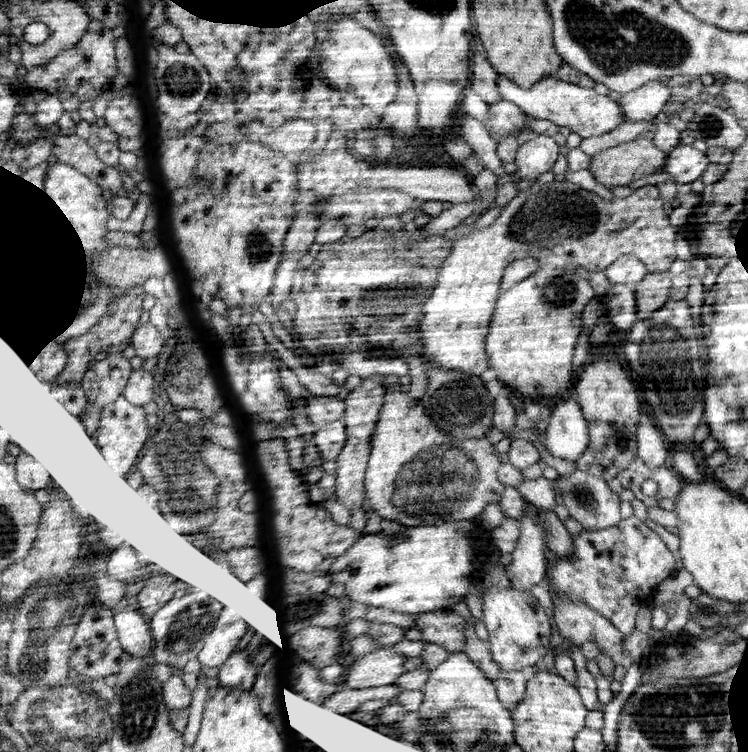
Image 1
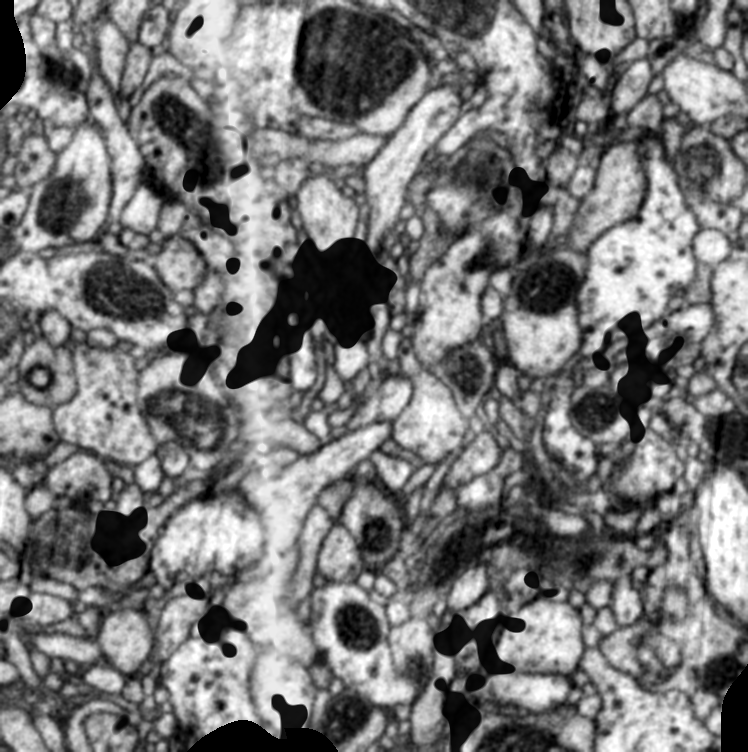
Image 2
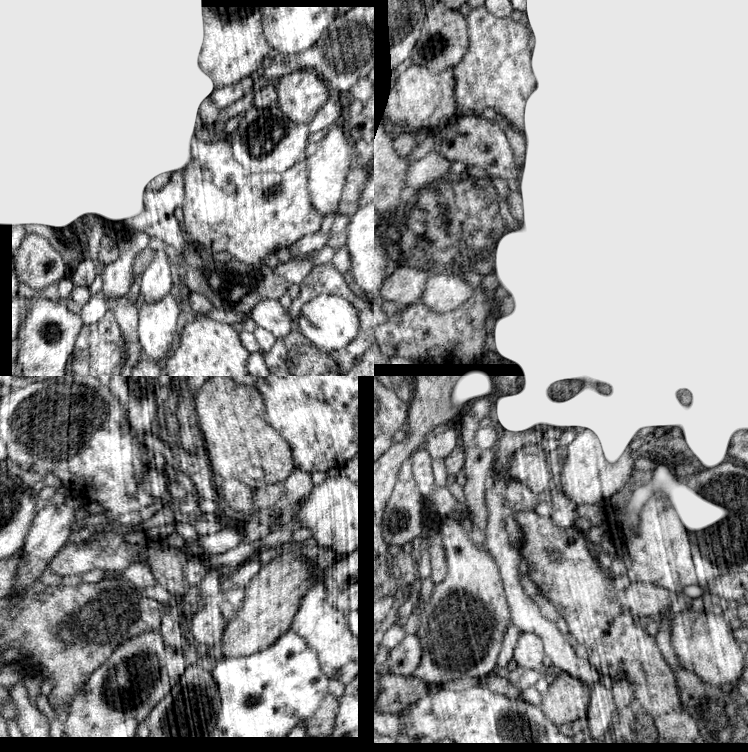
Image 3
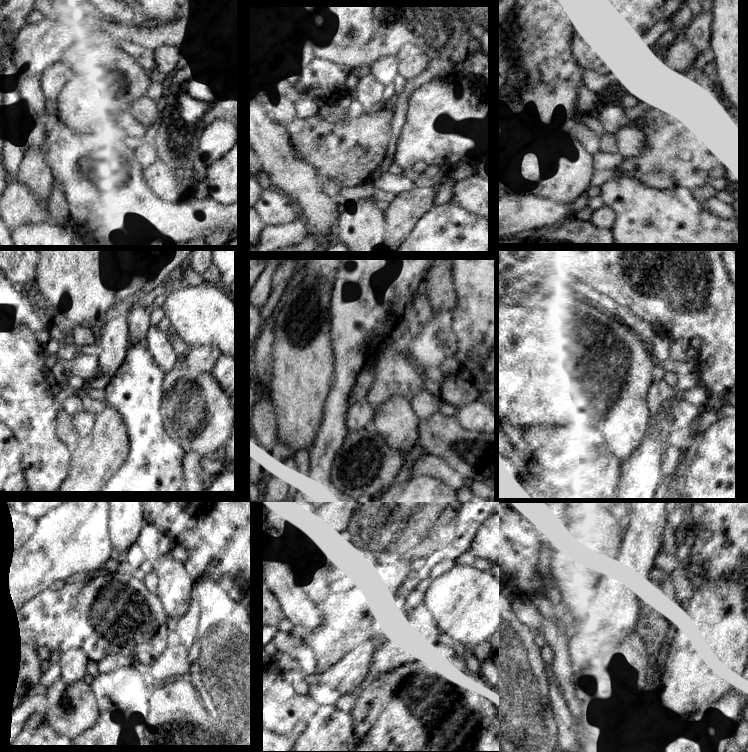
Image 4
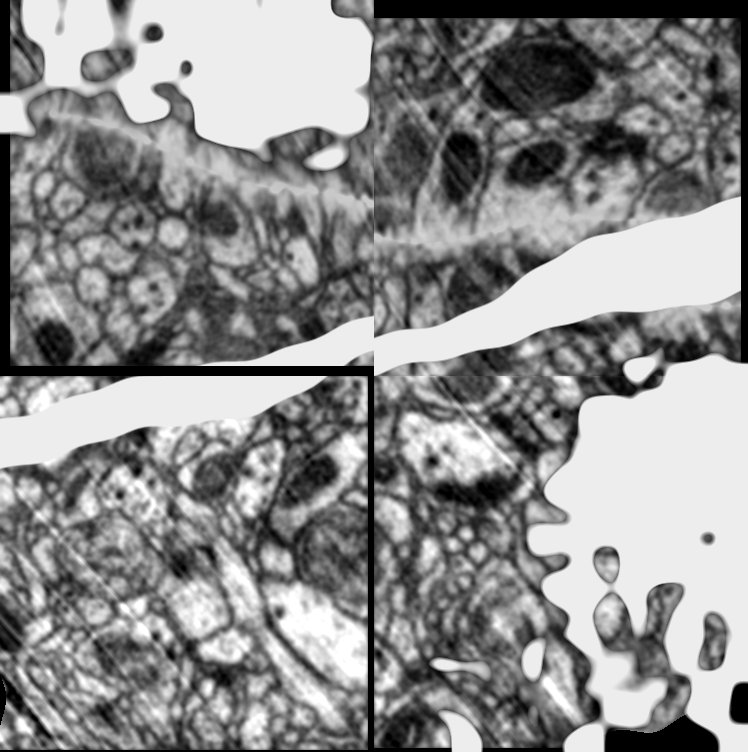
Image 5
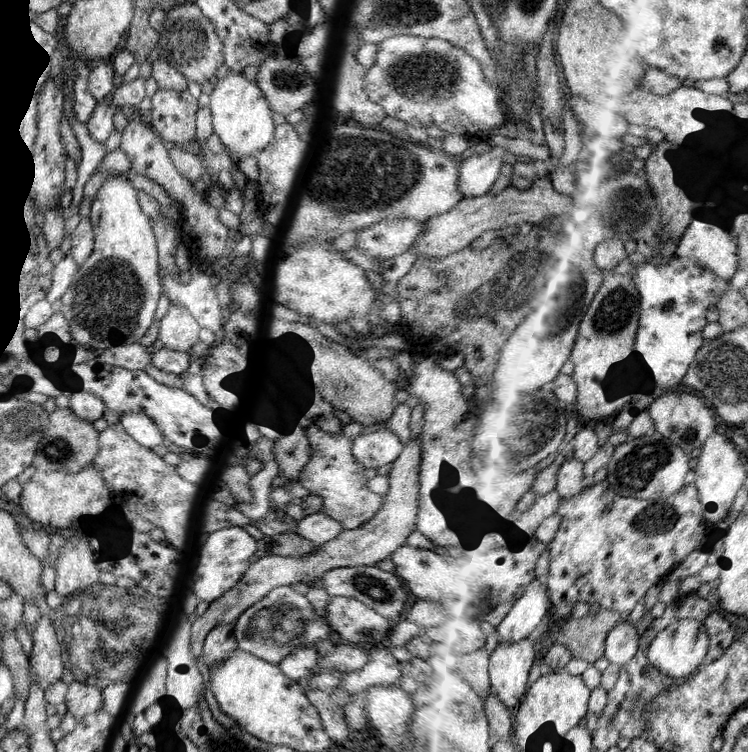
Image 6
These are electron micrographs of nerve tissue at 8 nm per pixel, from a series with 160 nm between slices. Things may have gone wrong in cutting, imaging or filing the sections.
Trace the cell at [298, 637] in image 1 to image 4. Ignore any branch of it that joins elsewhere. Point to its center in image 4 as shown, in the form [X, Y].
[83, 108]

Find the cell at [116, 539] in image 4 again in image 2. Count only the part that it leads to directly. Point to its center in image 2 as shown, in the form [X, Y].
[128, 165]

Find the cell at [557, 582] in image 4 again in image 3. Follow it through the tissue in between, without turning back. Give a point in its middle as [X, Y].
[703, 643]

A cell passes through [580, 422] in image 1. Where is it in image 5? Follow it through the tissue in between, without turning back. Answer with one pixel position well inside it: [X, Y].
[627, 350]

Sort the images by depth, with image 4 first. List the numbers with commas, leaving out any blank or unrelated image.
4, 2, 3, 6, 5, 1

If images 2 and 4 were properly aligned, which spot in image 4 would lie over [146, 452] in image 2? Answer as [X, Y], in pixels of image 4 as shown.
[384, 50]

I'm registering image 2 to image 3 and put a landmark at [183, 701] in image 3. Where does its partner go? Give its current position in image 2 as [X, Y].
[549, 262]

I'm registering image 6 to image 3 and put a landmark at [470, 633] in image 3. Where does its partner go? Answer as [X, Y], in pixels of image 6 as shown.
[116, 315]

